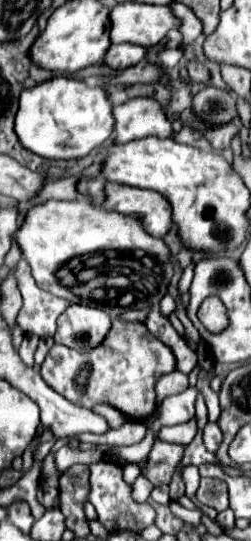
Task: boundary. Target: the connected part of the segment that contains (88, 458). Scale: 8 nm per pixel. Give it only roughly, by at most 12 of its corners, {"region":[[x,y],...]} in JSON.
{"region":[[61,447],[55,452],[58,470],[103,459],[97,448],[87,451]]}

